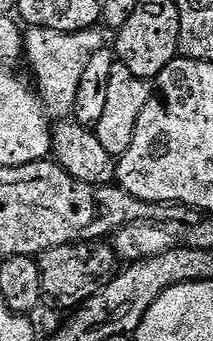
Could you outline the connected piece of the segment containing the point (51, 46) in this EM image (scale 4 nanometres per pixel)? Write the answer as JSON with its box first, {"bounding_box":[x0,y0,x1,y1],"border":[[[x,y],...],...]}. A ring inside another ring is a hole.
{"bounding_box":[25,27,105,115],"border":[[[34,27],[26,30],[25,61],[26,64],[31,64],[31,69],[35,72],[35,81],[39,84],[39,93],[53,112],[67,115],[74,110],[81,75],[85,75],[85,67],[92,53],[104,48],[105,45],[99,32],[98,28],[86,29],[80,33],[62,33]]]}

